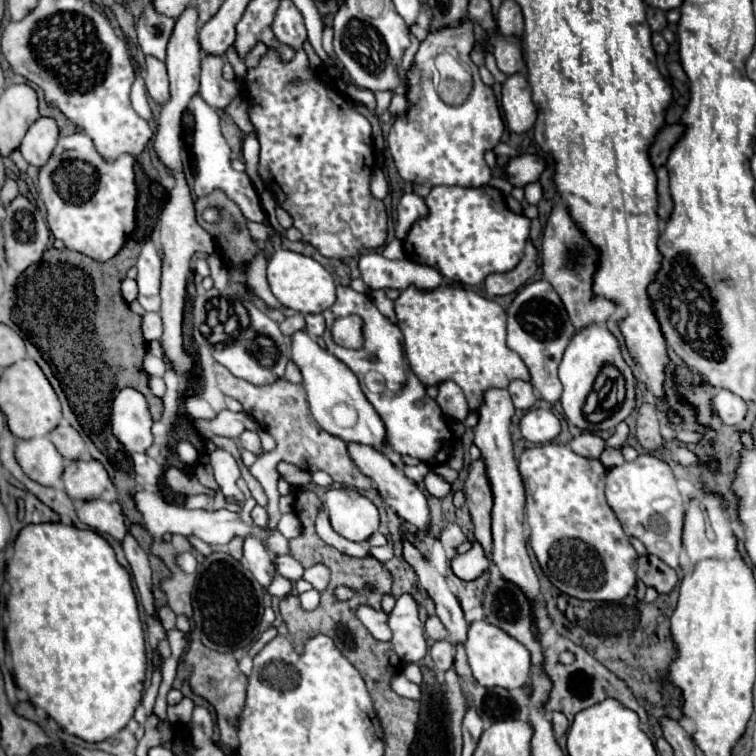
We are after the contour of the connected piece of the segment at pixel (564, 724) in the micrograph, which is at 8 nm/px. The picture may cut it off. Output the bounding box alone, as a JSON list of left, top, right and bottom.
[552,712,568,738]

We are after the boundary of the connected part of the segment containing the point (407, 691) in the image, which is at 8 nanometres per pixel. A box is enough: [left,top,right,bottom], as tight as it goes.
[392,672,420,700]

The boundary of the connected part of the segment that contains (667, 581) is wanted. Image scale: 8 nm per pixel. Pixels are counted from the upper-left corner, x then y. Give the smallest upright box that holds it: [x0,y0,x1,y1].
[638,556,678,594]

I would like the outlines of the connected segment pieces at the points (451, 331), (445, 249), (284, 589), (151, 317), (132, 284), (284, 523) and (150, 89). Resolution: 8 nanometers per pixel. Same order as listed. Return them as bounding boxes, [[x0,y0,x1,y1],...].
[[396,286,530,410],[404,186,530,286],[268,574,292,594],[142,312,162,342],[122,278,138,302],[280,514,302,538],[146,56,168,104]]

